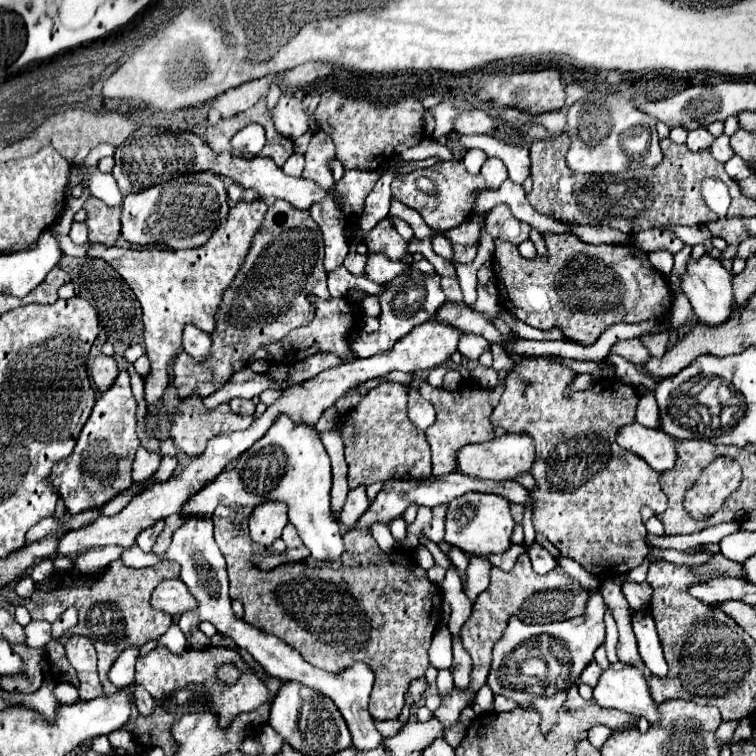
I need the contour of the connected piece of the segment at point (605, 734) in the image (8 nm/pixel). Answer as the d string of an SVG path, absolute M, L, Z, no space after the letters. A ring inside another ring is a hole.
M596 726L596 728L592 728L592 730L588 732L588 740L590 740L596 748L602 748L602 746L606 744L606 740L610 738L610 734L612 734L610 728L606 728L606 726Z

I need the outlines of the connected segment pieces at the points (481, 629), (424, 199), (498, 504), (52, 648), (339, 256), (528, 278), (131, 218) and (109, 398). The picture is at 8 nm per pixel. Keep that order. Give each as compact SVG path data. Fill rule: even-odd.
M522 554L510 572L504 572L504 570L492 566L490 574L492 574L490 586L478 596L472 616L466 620L466 624L462 626L462 632L460 632L462 644L464 644L466 652L472 656L472 666L474 666L472 686L470 686L470 692L454 692L452 690L450 696L442 698L442 704L434 712L434 716L440 720L440 724L444 728L448 728L460 720L460 710L470 706L478 688L486 682L486 676L488 676L490 664L492 664L492 648L502 638L510 616L518 616L526 624L562 622L566 618L580 616L584 612L584 604L588 600L588 592L584 592L582 586L576 580L572 580L562 568L554 568L552 572L548 572L544 576L536 574L532 570L528 554Z
M436 162L430 168L422 168L422 170L414 170L406 176L396 176L392 182L392 196L400 202L404 202L410 208L416 208L422 218L426 220L426 224L434 230L446 230L446 228L455 228L462 224L470 210L472 204L476 200L476 196L486 188L484 178L482 176L472 176L464 170L462 162ZM420 176L426 176L434 182L436 186L436 194L424 194L420 188L416 188L416 180Z
M468 492L448 504L444 540L450 542L452 546L462 548L466 554L476 554L476 556L502 554L504 550L510 548L512 530L514 530L514 520L510 514L510 502L504 496Z
M114 560L106 566L104 574L100 578L92 576L80 576L80 580L70 580L70 574L54 572L50 580L36 584L34 594L29 598L18 598L14 592L8 594L8 600L12 604L26 606L33 620L46 620L51 624L56 621L70 606L78 608L78 624L66 632L60 640L52 640L46 644L46 656L50 664L50 672L54 682L70 682L76 688L80 686L76 670L68 664L64 644L72 634L86 636L94 642L98 652L98 673L104 694L114 694L116 688L108 680L108 670L116 662L116 658L130 646L142 646L154 638L160 638L172 624L172 616L158 612L150 606L150 594L160 584L160 580L166 578L178 578L180 566L172 562L164 562L150 568L128 568L122 564L122 560Z
M324 200L324 204L312 206L310 212L324 234L324 268L326 272L332 272L342 264L348 254L348 240L344 236L346 216L332 200Z
M544 236L548 258L526 260L506 240L494 240L494 274L500 306L532 328L560 328L566 338L594 344L616 322L640 324L670 312L672 292L664 276L650 264L648 254L632 244L588 244L578 236Z
M194 172L192 182L170 180L138 194L128 194L122 204L122 238L130 244L164 244L172 250L204 246L228 218L228 192L214 172Z
M122 370L114 384L100 394L86 426L80 432L78 444L68 460L58 462L52 468L52 484L64 500L68 512L84 512L102 508L108 500L132 488L132 462L140 438L136 434L136 398L130 390L130 376Z

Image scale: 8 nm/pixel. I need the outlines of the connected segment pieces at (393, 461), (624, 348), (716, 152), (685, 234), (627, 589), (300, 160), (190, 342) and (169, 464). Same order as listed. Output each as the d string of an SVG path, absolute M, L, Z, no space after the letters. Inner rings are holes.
M384 382L376 386L372 392L368 392L362 402L352 410L346 426L346 462L348 462L348 486L370 486L378 480L402 480L402 478L412 478L412 480L426 480L432 476L430 468L430 446L426 440L424 430L416 428L412 420L406 414L406 396L408 396L408 384L400 382ZM350 432L356 432L356 438L350 438Z
M640 338L620 340L620 342L616 342L616 344L610 348L610 352L626 358L626 360L632 362L632 364L644 364L644 362L650 358L650 352L648 352L648 348L642 344Z
M725 134L717 137L710 147L710 152L716 160L721 163L726 163L734 156L734 152L730 146L730 138Z
M664 226L668 228L670 232L674 232L684 244L690 244L690 246L696 246L696 244L702 244L708 250L712 250L712 234L708 232L706 226Z
M624 582L622 584L622 590L624 590L624 596L630 604L630 608L634 610L642 610L648 606L648 600L652 596L652 590L648 588L648 584L632 584L632 582Z
M292 154L286 164L282 166L282 170L290 176L302 176L302 170L304 170L304 156L302 154Z
M186 326L184 328L184 350L192 358L196 358L198 362L204 362L210 356L210 348L212 348L210 334L200 332L194 326Z
M166 456L166 458L162 460L162 464L160 464L158 472L152 476L152 480L156 480L156 482L164 482L164 480L172 478L172 474L176 472L176 468L178 468L178 460L176 460L176 458Z

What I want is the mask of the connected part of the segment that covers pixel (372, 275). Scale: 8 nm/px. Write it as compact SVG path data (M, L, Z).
M368 252L368 264L366 264L366 276L370 280L374 280L376 284L388 284L392 282L396 276L402 276L404 272L408 272L412 266L408 262L394 262L388 260L386 256L376 256Z

